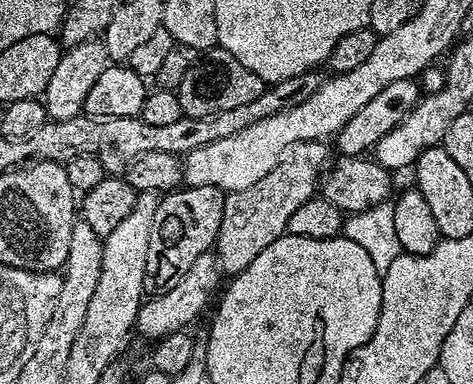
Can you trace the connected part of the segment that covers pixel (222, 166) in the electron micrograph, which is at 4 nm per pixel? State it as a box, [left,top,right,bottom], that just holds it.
[182,32,414,194]

